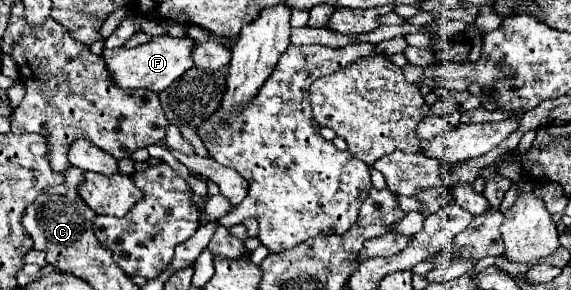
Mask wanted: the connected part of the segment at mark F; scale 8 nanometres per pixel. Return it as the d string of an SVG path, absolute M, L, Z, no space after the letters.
M155 36L151 42L141 44L137 48L113 48L103 50L105 68L109 78L119 88L145 88L151 92L163 92L173 80L177 80L185 70L193 66L189 60L189 52L193 48L191 38L169 38L169 36Z

